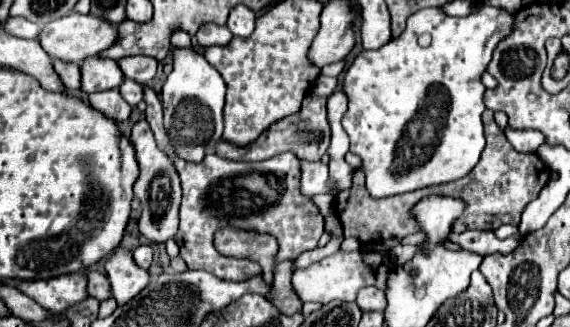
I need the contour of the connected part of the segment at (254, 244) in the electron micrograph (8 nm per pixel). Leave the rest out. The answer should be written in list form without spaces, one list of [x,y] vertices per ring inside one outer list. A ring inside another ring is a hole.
[[[222,228],[218,230],[214,244],[218,252],[224,256],[250,258],[260,262],[264,270],[263,280],[267,284],[273,282],[274,254],[278,250],[278,244],[272,236],[254,234],[254,232],[238,232],[234,228]]]

